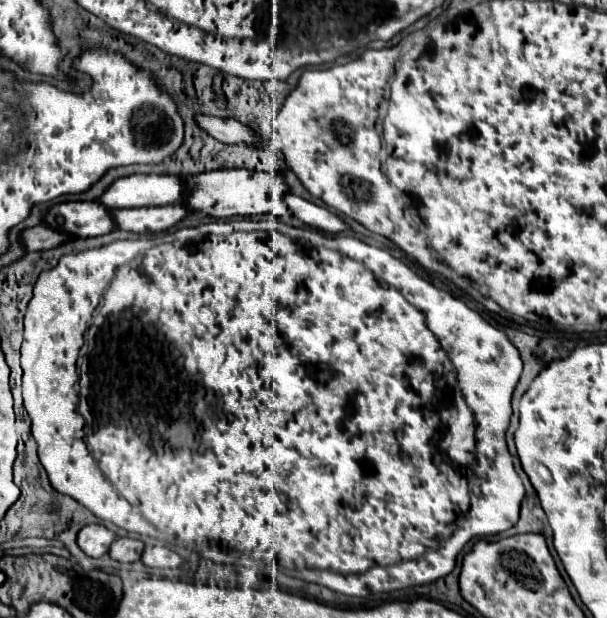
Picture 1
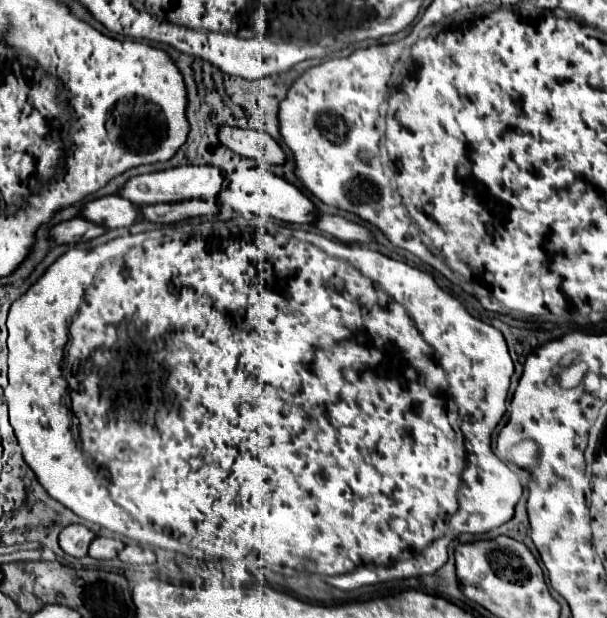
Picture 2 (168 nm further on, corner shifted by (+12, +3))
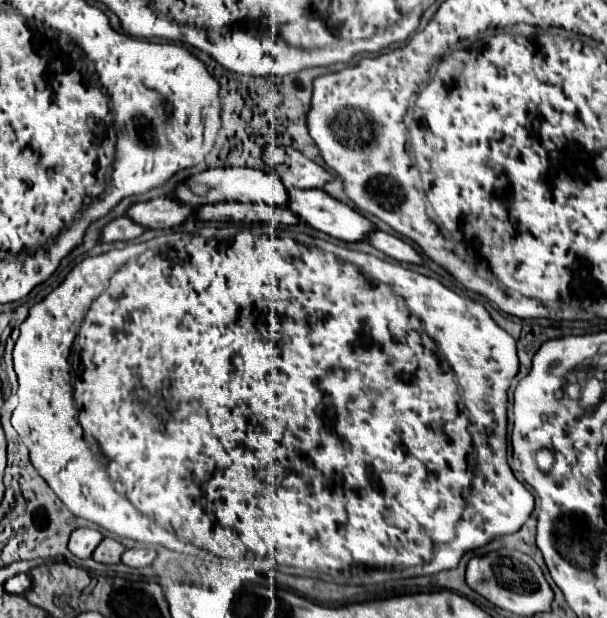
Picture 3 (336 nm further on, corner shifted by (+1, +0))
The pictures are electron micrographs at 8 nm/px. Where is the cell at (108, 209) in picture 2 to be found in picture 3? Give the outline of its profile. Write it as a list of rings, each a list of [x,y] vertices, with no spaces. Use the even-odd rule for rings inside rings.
[[[155,198],[131,204],[127,218],[143,228],[173,228],[191,218],[191,206],[183,206],[171,198]]]

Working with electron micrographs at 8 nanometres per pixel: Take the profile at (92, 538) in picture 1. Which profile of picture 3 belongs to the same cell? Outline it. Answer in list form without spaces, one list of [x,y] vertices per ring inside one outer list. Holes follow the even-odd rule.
[[[77,528],[69,538],[69,552],[75,554],[77,558],[89,558],[101,540],[103,540],[101,532],[91,528]]]

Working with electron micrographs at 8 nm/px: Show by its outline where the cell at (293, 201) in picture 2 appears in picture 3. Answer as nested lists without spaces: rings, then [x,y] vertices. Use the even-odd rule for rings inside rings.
[[[289,188],[289,202],[287,202],[287,208],[305,224],[309,224],[311,228],[315,230],[321,230],[337,240],[343,240],[343,242],[359,242],[359,240],[365,240],[367,234],[375,228],[365,216],[361,216],[355,208],[343,204],[343,202],[337,202],[335,198],[331,198],[329,194],[325,194],[323,190],[299,190],[299,188]]]

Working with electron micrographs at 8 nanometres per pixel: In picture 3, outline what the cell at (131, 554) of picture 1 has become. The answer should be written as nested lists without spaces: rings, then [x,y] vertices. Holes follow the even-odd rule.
[[[103,538],[91,558],[97,562],[103,562],[103,564],[117,564],[117,562],[121,562],[123,552],[125,552],[125,546],[121,542],[111,540],[111,538]]]

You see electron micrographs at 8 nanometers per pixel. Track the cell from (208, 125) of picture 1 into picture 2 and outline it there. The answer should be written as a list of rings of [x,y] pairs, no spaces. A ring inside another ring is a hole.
[[[222,127],[220,141],[226,147],[230,147],[234,153],[256,159],[260,167],[272,167],[272,165],[286,163],[286,155],[282,147],[264,131]]]

